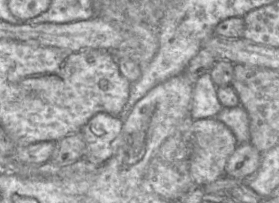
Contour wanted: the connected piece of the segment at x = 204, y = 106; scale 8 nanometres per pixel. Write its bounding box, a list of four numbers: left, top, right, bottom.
[189,73,223,120]

